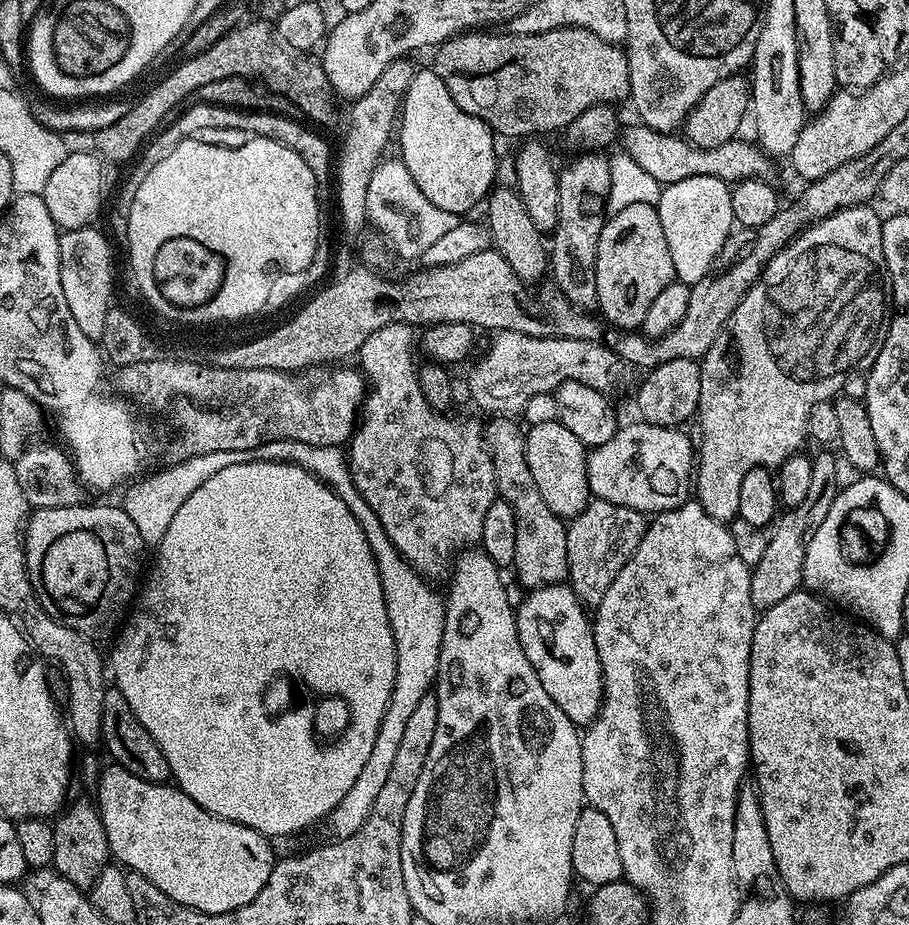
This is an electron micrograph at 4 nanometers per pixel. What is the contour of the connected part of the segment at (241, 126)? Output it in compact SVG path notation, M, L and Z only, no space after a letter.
M199 102L193 104L193 108L185 107L171 123L161 127L145 143L142 151L135 157L134 163L127 169L127 171L129 170L128 177L125 178L124 185L121 186L120 193L116 196L116 205L112 208L113 233L111 232L111 235L113 237L115 237L114 235L120 236L120 238L127 237L130 206L134 202L134 194L138 190L138 186L142 186L142 178L146 178L146 174L150 174L150 170L154 170L154 166L158 166L158 162L162 162L162 158L166 158L166 154L170 154L170 150L174 150L174 146L178 146L183 140L190 140L199 137L201 134L208 134L204 132L216 132L219 128L229 128L232 132L248 132L244 134L251 134L253 137L264 136L267 140L285 144L290 150L294 150L300 155L302 162L306 162L306 166L310 166L310 170L316 179L316 194L321 201L328 202L331 196L333 199L334 156L328 153L327 142L318 133L311 132L307 128L307 126L309 127L307 123L279 116L276 112L224 108L221 104L202 104Z

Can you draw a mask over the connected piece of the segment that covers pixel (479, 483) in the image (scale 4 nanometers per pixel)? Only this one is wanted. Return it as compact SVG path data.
M411 390L411 392L369 391L362 401L362 411L359 413L358 423L346 445L348 470L352 475L352 481L358 494L362 494L362 498L370 506L370 510L374 510L374 514L378 514L390 542L394 542L394 546L402 554L402 558L406 558L410 567L429 582L440 580L443 576L445 579L451 573L457 555L479 545L482 538L482 518L486 518L486 510L490 510L490 506L498 498L492 456L488 452L488 445L484 443L481 421L451 420L448 416L450 415L432 408L423 394L417 390Z

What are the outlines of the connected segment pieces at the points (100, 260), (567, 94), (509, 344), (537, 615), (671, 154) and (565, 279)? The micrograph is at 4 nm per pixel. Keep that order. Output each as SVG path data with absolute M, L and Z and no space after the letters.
M96 226L69 228L60 232L60 289L82 334L93 338L99 338L102 334L102 326L106 326L106 314L113 303L112 248L108 245L109 237L105 236Z
M559 28L558 30L550 30L549 32L543 32L542 34L514 34L513 32L507 30L501 30L501 32L492 32L496 30L468 30L463 34L457 34L452 37L451 40L444 41L443 44L439 45L435 49L436 52L436 64L434 63L434 71L438 74L438 78L442 78L442 82L446 82L446 90L450 90L450 98L454 98L454 102L458 102L458 106L462 110L466 110L466 114L470 114L474 118L478 118L479 120L484 121L485 124L488 125L489 128L495 130L497 133L500 132L504 136L520 136L519 138L532 138L537 134L544 134L540 132L556 132L561 128L561 130L567 129L568 124L570 122L574 122L574 118L578 118L578 114L580 112L585 112L587 108L593 108L596 104L612 104L613 102L617 102L616 100L620 100L629 95L632 83L630 82L630 78L628 77L628 57L626 55L625 49L623 47L617 46L615 44L611 44L610 42L606 42L602 38L598 38L598 34L590 34L590 30L588 28Z
M501 332L496 341L488 348L488 353L476 364L472 377L468 380L468 388L472 391L472 400L480 408L492 412L488 414L520 414L526 402L534 398L534 394L543 392L555 393L562 382L573 380L586 386L607 393L624 376L625 365L611 348L594 340L575 340L574 338L534 338L517 332Z
M567 583L533 588L515 609L518 642L542 682L542 690L577 726L587 726L604 701L604 671L598 658L589 613Z
M633 122L629 128L627 126L623 129L623 140L623 151L634 158L634 162L638 163L642 170L650 174L662 186L680 182L683 178L702 176L718 177L727 184L737 184L743 180L759 178L772 188L779 189L781 187L782 178L776 166L777 161L766 154L757 143L753 141L750 143L743 138L727 140L721 146L698 148L683 137L655 132L645 124Z
M584 152L576 156L565 168L561 167L558 172L558 222L555 232L550 236L550 276L553 276L555 287L559 288L563 296L572 304L578 304L585 310L595 309L598 305L598 282L596 281L596 255L598 254L598 242L604 229L606 209L608 207L608 195L610 194L610 159L600 152Z

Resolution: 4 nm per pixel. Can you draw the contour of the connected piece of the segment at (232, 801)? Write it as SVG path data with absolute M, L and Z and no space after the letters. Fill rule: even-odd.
M255 460L226 466L226 470L218 470L218 474L206 478L206 482L202 482L202 486L198 486L182 506L178 506L178 514L174 514L155 552L156 565L148 581L147 576L143 581L142 591L130 615L123 621L120 637L112 648L110 676L116 679L113 680L114 686L122 698L130 702L130 710L134 710L138 722L142 722L154 742L158 742L171 779L181 792L213 816L245 824L261 836L288 836L291 832L310 827L323 816L325 819L336 809L338 802L342 802L350 786L358 782L358 774L362 774L366 762L370 762L370 750L374 750L378 726L392 696L392 687L396 685L396 643L386 614L380 571L362 526L354 514L350 514L346 502L335 496L312 472L279 460ZM361 670L366 674L366 682L362 682L354 694L346 691L343 680L348 672ZM331 731L337 731L337 740L328 744Z

